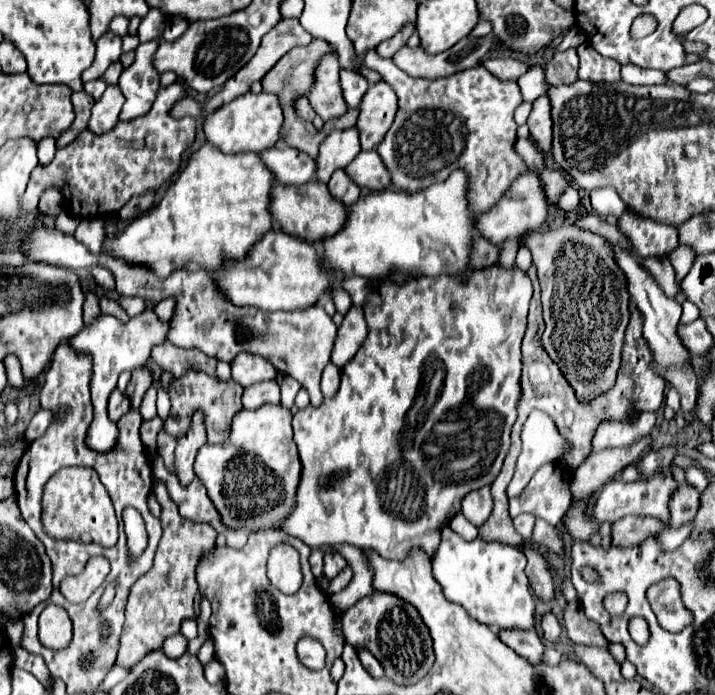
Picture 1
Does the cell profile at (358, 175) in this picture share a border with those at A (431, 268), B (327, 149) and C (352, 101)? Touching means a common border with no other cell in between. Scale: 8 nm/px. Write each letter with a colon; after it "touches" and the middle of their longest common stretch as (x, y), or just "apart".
A: touches (381, 190)
B: touches (353, 159)
C: apart

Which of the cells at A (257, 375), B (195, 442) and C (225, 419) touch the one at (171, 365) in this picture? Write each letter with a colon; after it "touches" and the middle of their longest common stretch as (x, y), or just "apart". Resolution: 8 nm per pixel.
A: touches (229, 371)
B: apart
C: touches (202, 371)

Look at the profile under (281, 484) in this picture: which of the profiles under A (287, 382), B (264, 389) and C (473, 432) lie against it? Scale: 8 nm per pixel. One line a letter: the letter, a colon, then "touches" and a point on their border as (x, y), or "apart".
A: touches (284, 406)
B: touches (262, 405)
C: touches (301, 471)

